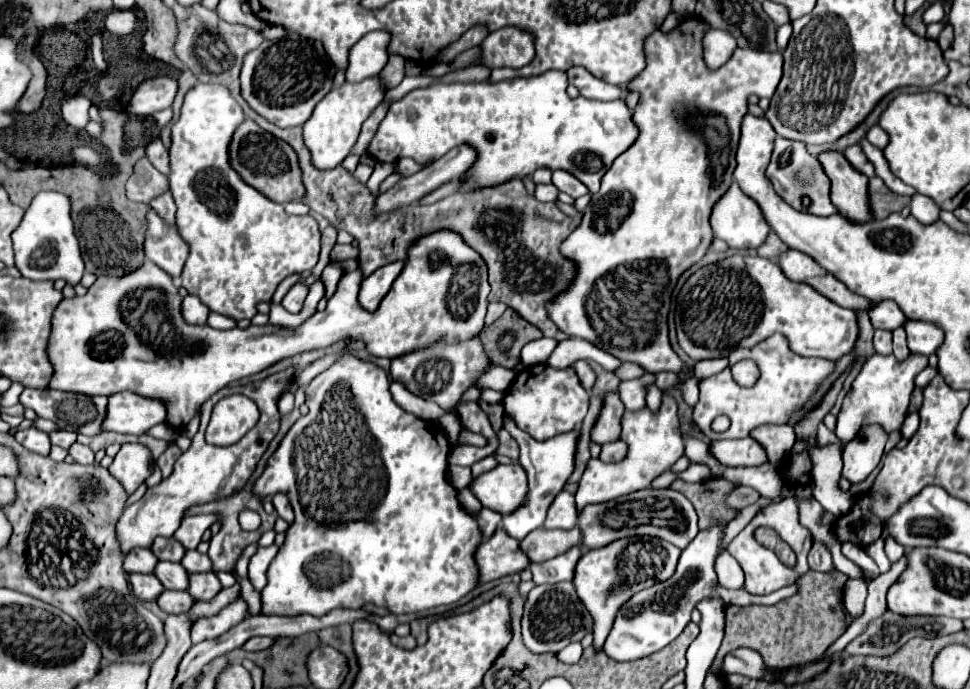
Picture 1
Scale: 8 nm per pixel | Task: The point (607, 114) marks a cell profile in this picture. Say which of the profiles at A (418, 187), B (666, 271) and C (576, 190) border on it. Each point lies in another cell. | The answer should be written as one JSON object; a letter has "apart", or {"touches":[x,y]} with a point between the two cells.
{"A":{"touches":[458,145]},"B":{"touches":[621,154]},"C":{"touches":[574,176]}}

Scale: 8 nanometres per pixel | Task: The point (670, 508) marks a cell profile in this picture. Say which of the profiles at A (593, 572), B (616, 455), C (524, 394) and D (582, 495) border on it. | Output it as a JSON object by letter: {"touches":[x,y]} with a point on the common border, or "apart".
{"A":{"touches":[633,536]},"B":"apart","C":"apart","D":{"touches":[613,499]}}

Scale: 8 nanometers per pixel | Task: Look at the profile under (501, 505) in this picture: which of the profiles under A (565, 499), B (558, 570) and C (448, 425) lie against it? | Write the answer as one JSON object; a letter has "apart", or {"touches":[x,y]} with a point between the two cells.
{"A":"apart","B":"apart","C":"apart"}

